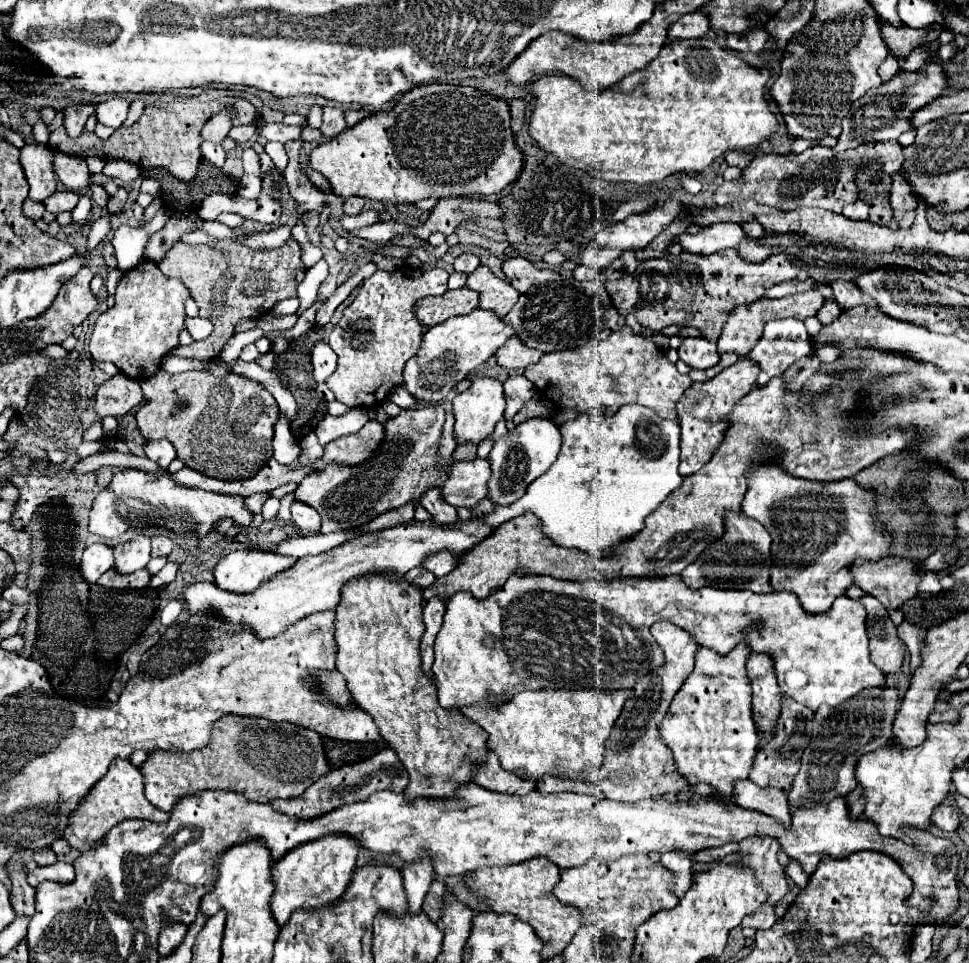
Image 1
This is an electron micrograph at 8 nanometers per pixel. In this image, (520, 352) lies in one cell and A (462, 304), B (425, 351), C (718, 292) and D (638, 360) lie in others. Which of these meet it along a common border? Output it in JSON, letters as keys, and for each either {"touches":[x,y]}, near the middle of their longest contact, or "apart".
{"A":"apart","B":{"touches":[504,343]},"C":"apart","D":{"touches":[535,363]}}

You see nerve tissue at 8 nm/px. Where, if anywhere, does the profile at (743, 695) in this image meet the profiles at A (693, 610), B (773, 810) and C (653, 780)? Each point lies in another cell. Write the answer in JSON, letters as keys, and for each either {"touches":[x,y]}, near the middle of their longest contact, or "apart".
{"A":{"touches":[728,651]},"B":{"touches":[733,787]},"C":{"touches":[665,716]}}

